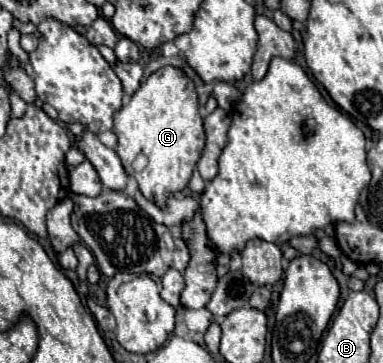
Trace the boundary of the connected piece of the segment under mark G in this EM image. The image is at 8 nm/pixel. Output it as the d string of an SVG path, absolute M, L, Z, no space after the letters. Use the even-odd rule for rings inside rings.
M158 69L116 113L114 131L118 135L116 153L126 169L130 169L138 153L148 157L148 165L144 171L134 173L134 179L138 181L138 187L146 199L154 201L160 209L166 209L168 197L188 187L192 171L204 149L204 129L194 83L186 79L180 69Z

